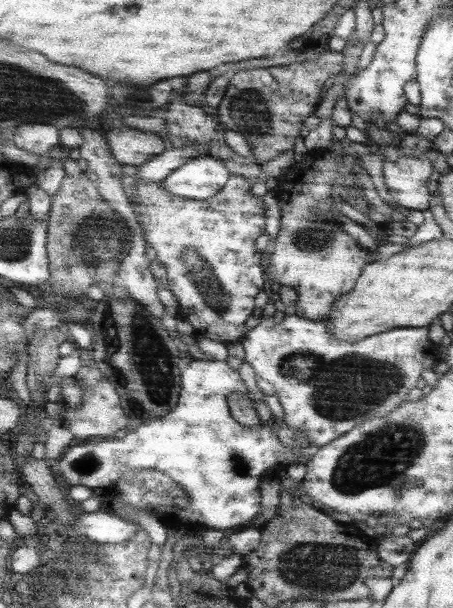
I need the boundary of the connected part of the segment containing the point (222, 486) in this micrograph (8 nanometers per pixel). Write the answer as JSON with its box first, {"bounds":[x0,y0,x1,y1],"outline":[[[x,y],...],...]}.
{"bounds":[54,334,308,531],"outline":[[[199,334],[195,336],[195,340],[197,341],[200,349],[204,351],[205,354],[210,355],[212,359],[185,359],[180,381],[181,391],[179,395],[179,402],[176,407],[163,418],[150,421],[150,423],[144,423],[142,427],[138,428],[138,431],[128,431],[128,434],[125,437],[122,437],[122,439],[111,438],[103,439],[102,441],[83,442],[82,444],[74,443],[71,449],[66,451],[66,454],[54,464],[55,469],[65,486],[85,485],[94,492],[100,492],[100,490],[103,490],[112,484],[116,484],[116,481],[126,475],[129,475],[130,473],[144,471],[144,469],[154,469],[155,471],[166,473],[169,477],[172,477],[174,481],[178,482],[178,484],[183,487],[186,494],[191,498],[191,505],[182,514],[180,514],[180,518],[182,518],[184,522],[198,522],[200,525],[206,525],[206,527],[211,529],[221,529],[222,531],[223,529],[232,529],[232,527],[247,527],[250,521],[252,521],[258,513],[261,513],[260,503],[262,503],[262,491],[260,491],[260,485],[262,485],[262,481],[264,481],[264,479],[270,477],[272,473],[283,472],[290,465],[296,463],[306,463],[306,461],[308,461],[308,458],[307,460],[300,461],[294,448],[289,449],[288,447],[284,447],[284,445],[282,445],[282,433],[278,433],[278,425],[275,423],[276,420],[269,419],[266,421],[265,425],[262,424],[258,429],[245,429],[245,427],[238,422],[237,418],[233,416],[230,409],[230,394],[248,393],[248,390],[246,389],[246,381],[242,380],[242,373],[238,373],[238,369],[234,368],[234,365],[230,365],[230,361],[228,361],[228,347],[226,347],[226,343],[214,341]]]}

